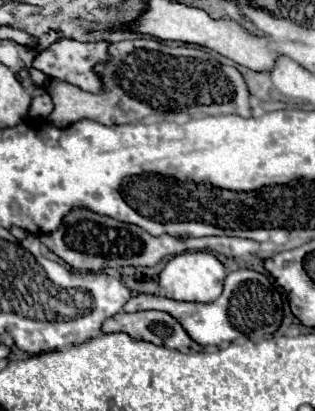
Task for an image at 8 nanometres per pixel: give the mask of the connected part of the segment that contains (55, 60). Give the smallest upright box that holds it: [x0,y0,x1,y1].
[34,39,108,93]

